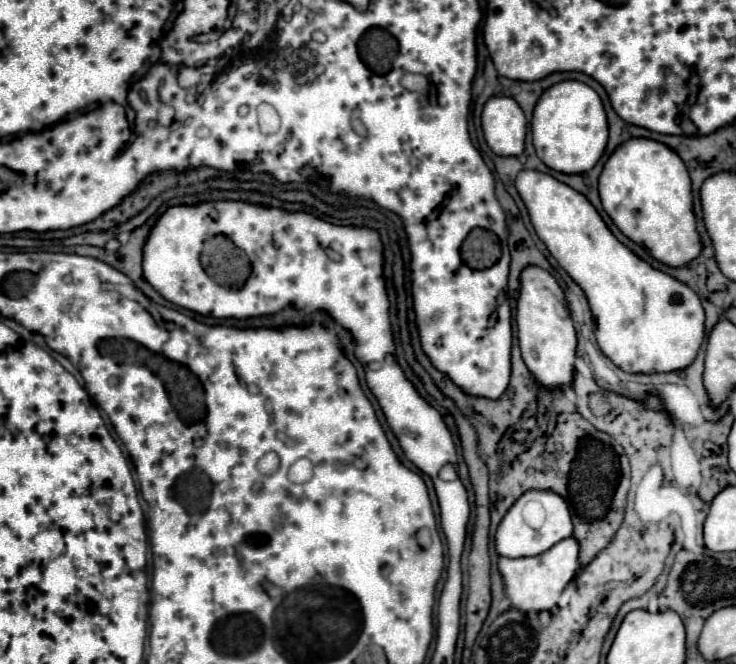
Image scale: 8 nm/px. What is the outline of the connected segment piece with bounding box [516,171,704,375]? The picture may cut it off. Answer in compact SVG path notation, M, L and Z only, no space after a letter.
M520 171L516 177L516 189L530 213L536 235L546 243L550 255L558 261L558 265L584 291L596 319L596 341L600 351L626 373L652 375L686 369L696 359L704 341L704 309L696 293L692 293L688 285L672 279L662 271L656 271L646 261L636 257L610 233L598 211L584 195L556 181L552 175L538 171Z

